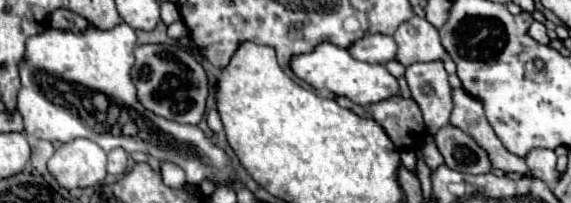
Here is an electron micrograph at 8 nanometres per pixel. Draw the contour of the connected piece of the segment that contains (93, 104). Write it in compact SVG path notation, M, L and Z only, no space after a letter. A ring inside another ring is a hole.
M128 24L110 30L88 28L80 34L48 28L30 38L26 44L26 60L20 64L22 88L18 92L18 112L24 118L26 134L48 142L88 138L106 152L120 146L126 152L144 152L158 160L170 160L184 168L186 184L190 186L198 186L204 178L230 184L234 170L224 150L214 146L198 126L160 118L136 100L136 88L130 80L134 46L136 32ZM140 120L150 122L156 126L154 130L162 132L138 132Z

